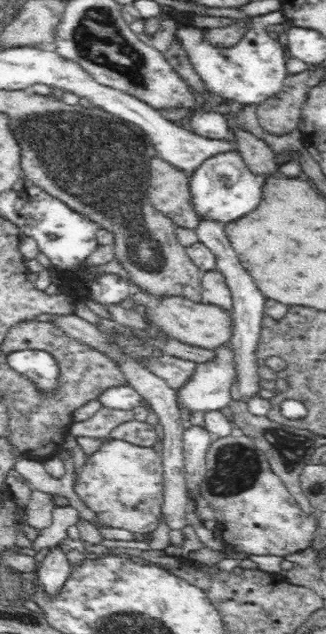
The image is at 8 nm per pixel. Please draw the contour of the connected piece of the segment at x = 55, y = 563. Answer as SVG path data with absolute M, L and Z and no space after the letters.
M58 546L47 549L42 553L42 560L37 569L37 577L42 584L42 590L54 599L64 582L69 578L71 570L70 562L66 554Z

